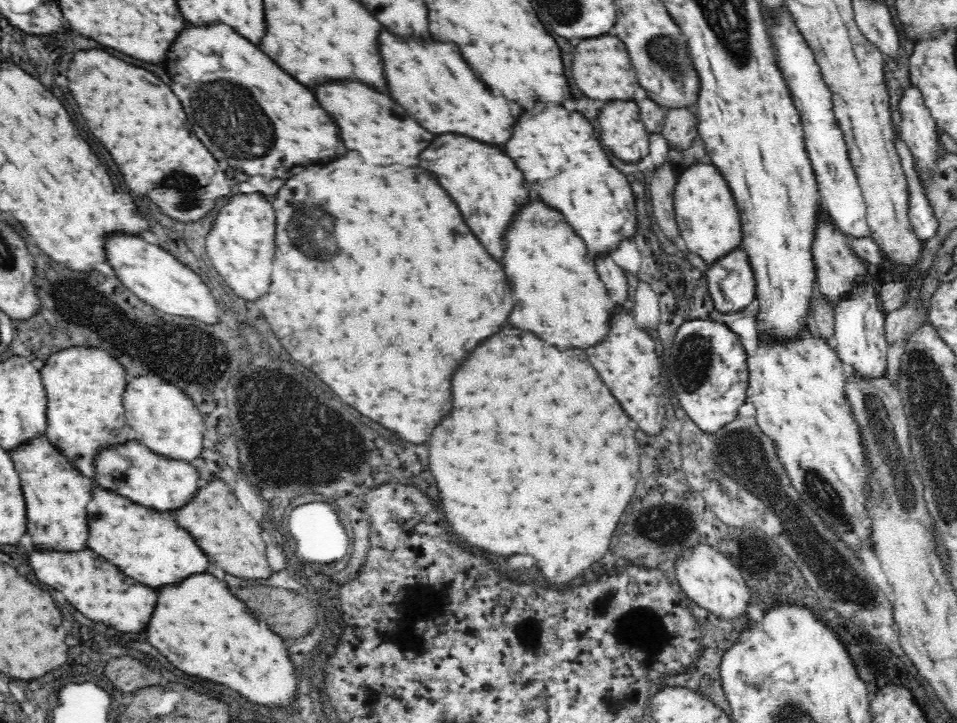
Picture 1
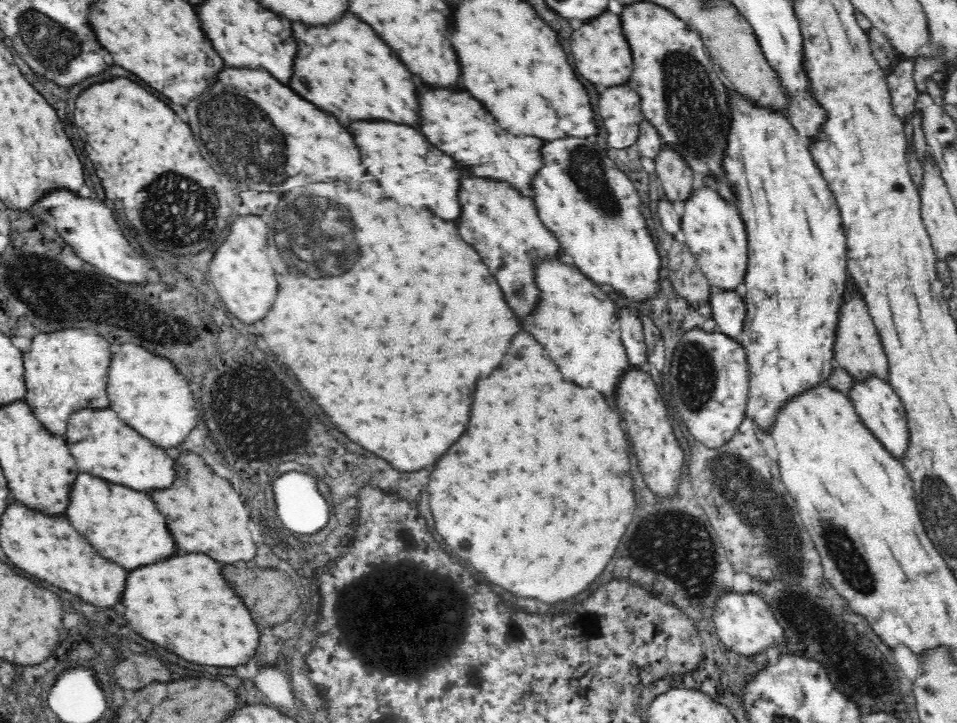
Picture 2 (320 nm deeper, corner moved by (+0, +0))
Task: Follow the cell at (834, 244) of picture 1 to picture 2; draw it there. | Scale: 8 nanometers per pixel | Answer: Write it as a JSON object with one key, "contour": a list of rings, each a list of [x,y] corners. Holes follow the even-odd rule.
{"contour":[[[852,281],[848,282],[848,288],[843,294],[843,301],[839,306],[833,352],[835,363],[850,372],[853,378],[861,379],[874,374],[888,381],[888,362],[877,326],[869,313],[864,295],[858,291],[858,288],[855,288]]]}

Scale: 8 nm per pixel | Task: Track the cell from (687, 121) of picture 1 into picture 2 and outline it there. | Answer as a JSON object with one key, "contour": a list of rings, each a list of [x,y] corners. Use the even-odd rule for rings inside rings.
{"contour":[[[663,143],[654,160],[655,172],[666,197],[684,202],[693,191],[694,169],[690,163],[670,143]]]}

